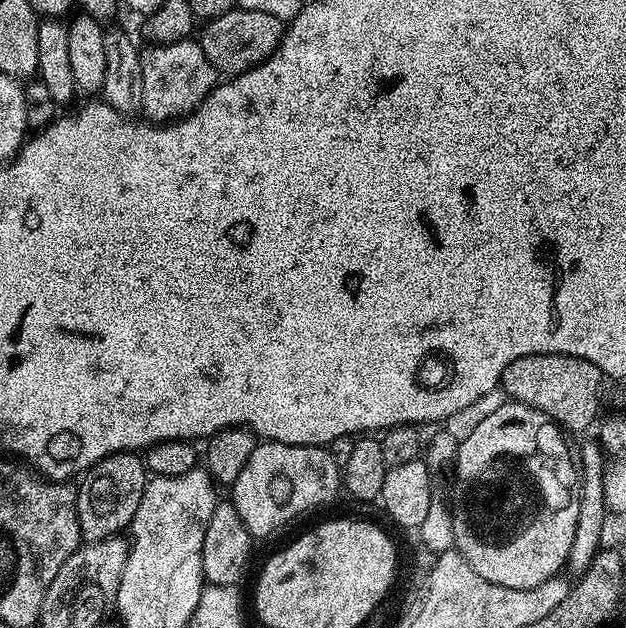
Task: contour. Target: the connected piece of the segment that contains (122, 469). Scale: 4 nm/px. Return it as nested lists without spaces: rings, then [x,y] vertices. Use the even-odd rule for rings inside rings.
[[[137,452],[113,453],[87,469],[78,491],[78,522],[83,542],[103,541],[129,530],[148,480],[145,460]]]

